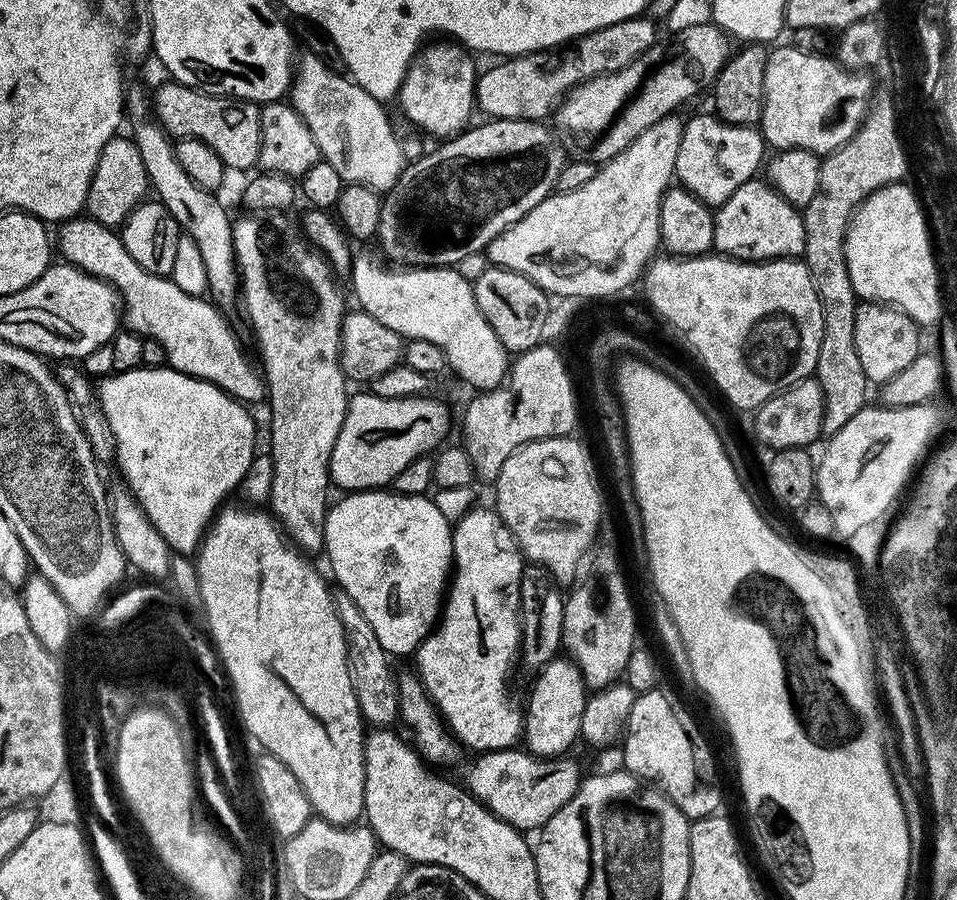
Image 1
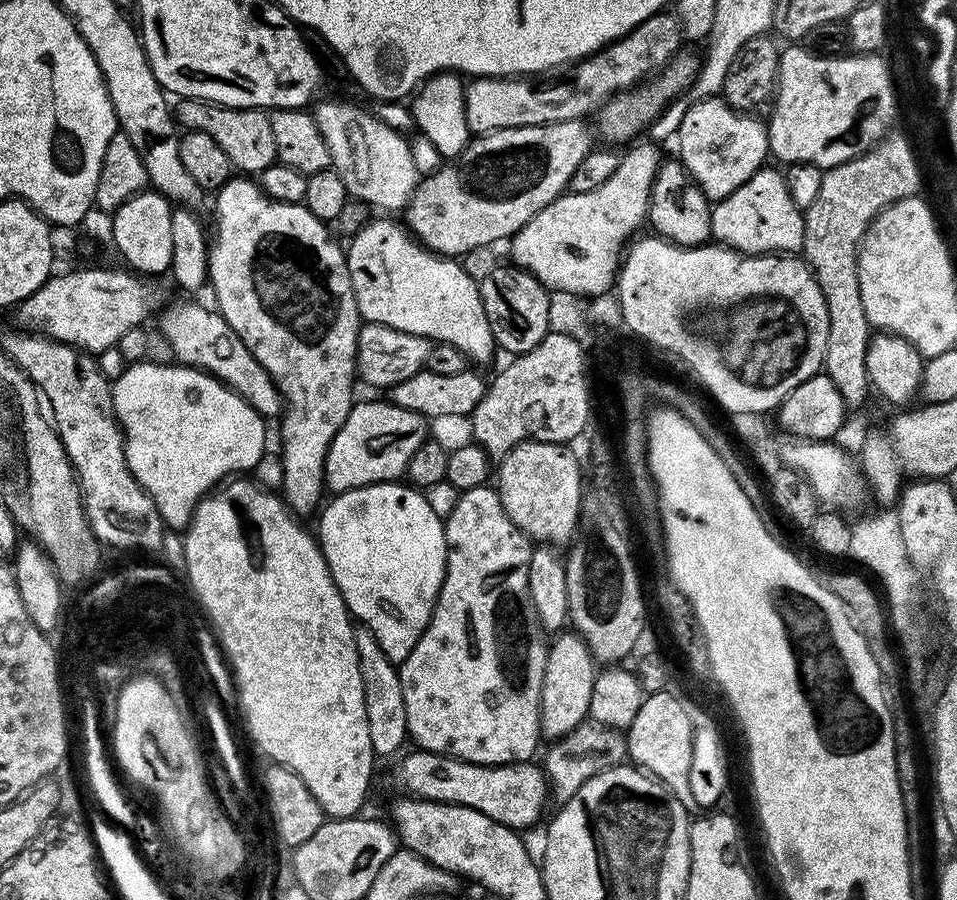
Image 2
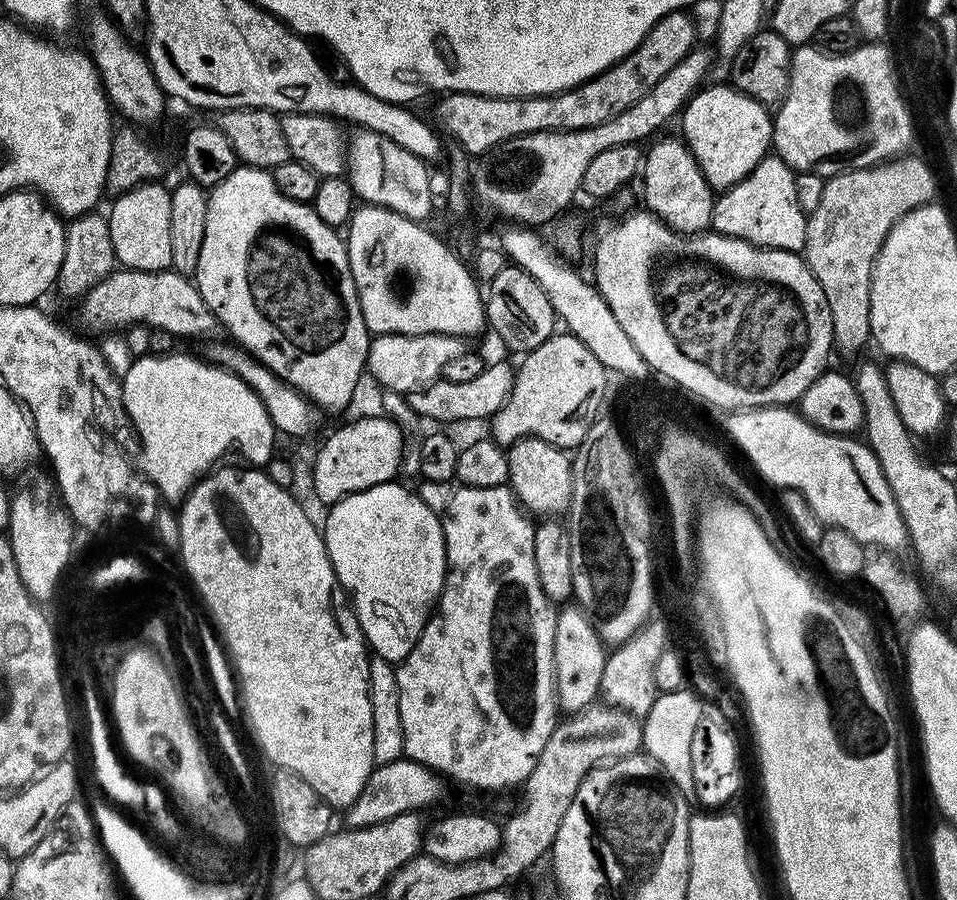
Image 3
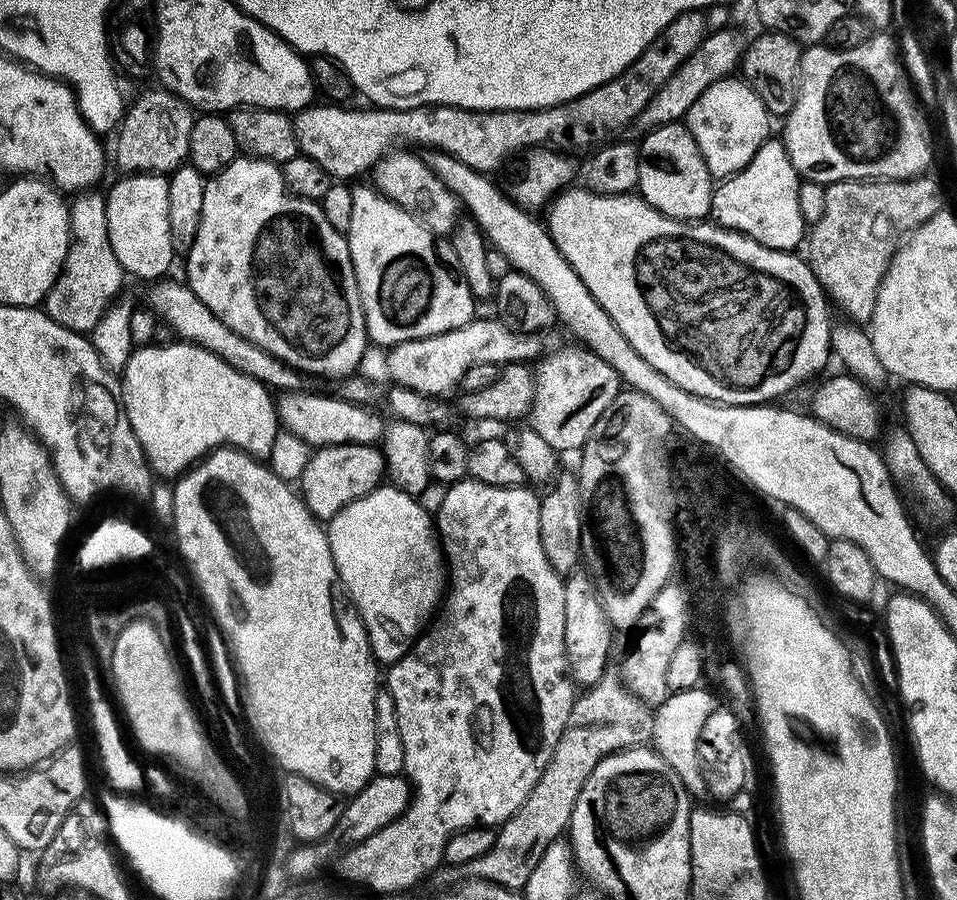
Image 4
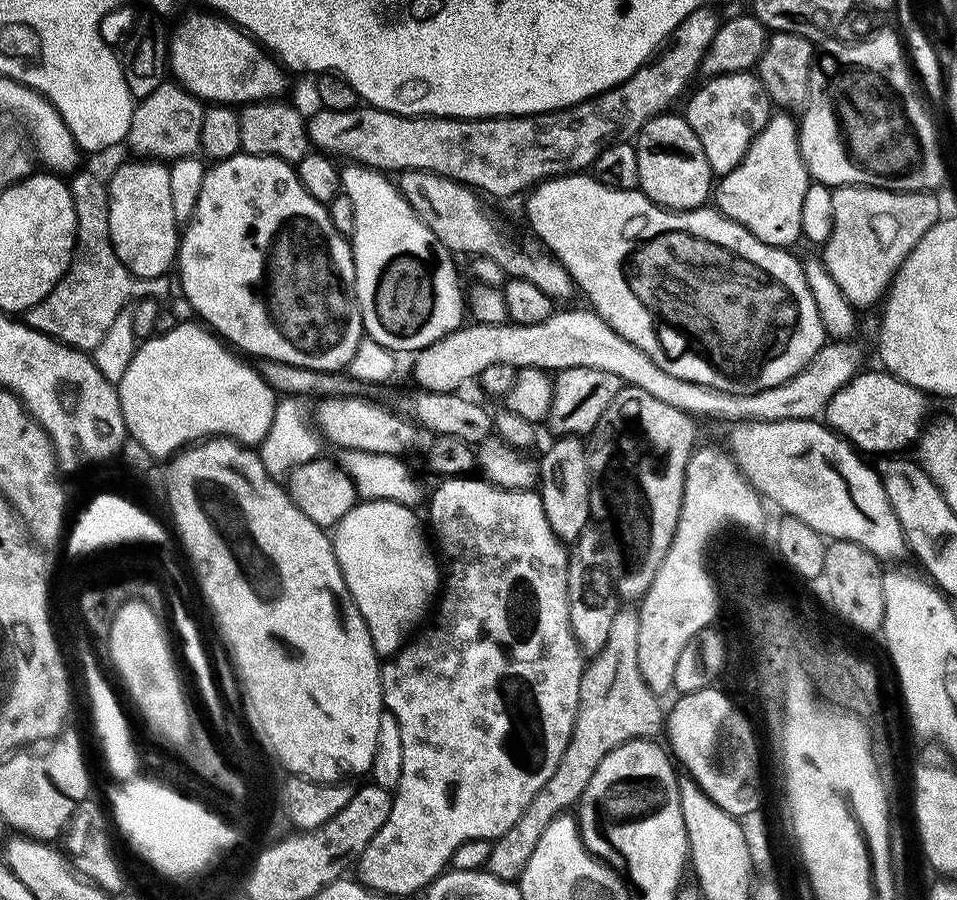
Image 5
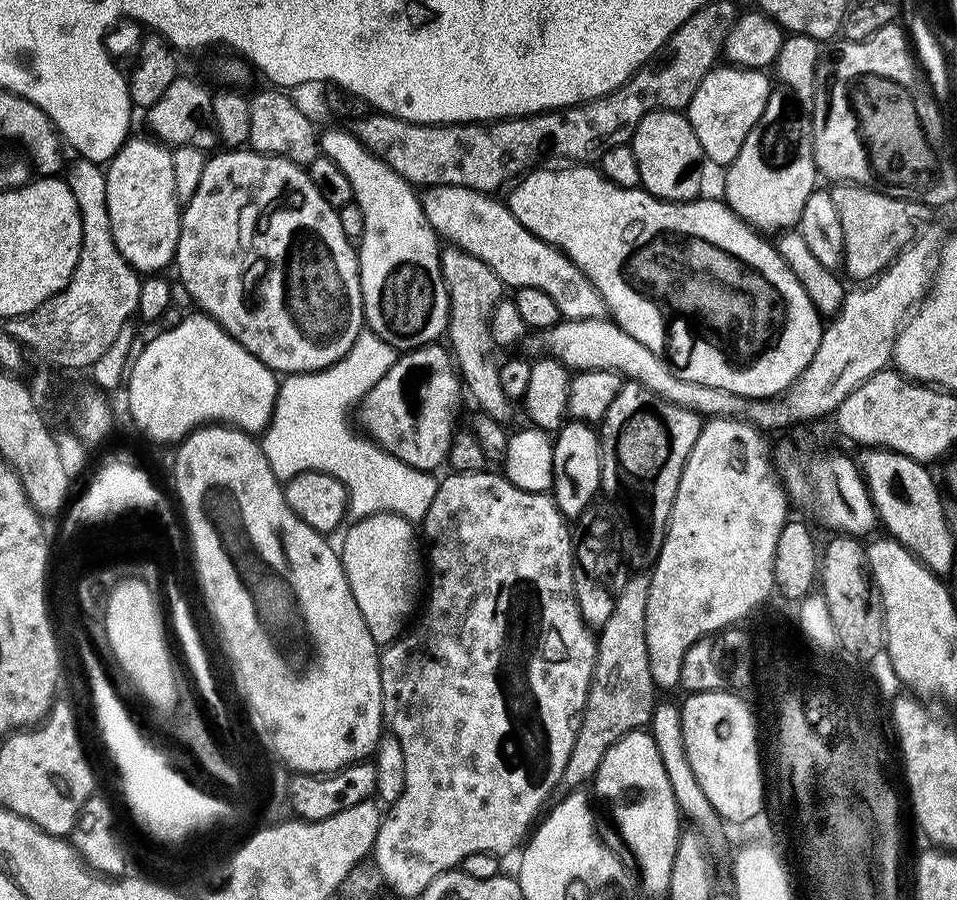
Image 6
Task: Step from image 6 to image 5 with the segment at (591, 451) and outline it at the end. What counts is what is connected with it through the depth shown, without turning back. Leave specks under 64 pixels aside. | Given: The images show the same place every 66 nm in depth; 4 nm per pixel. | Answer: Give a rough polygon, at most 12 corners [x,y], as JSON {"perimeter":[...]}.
{"perimeter":[[578,436],[539,457],[550,530],[575,545],[590,524],[592,462]]}

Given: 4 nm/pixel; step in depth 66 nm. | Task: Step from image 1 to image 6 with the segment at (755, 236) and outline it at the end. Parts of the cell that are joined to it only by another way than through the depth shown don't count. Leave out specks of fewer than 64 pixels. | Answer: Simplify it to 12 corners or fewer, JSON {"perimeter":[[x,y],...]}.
{"perimeter":[[773,91],[723,203],[764,234],[795,229],[818,188],[814,124]]}

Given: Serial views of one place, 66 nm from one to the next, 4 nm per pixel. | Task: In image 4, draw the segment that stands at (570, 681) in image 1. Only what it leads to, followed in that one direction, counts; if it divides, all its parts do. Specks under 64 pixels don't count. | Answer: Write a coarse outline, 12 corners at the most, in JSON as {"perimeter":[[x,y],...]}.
{"perimeter":[[587,575],[566,580],[564,641],[577,685],[609,671],[614,632]]}

